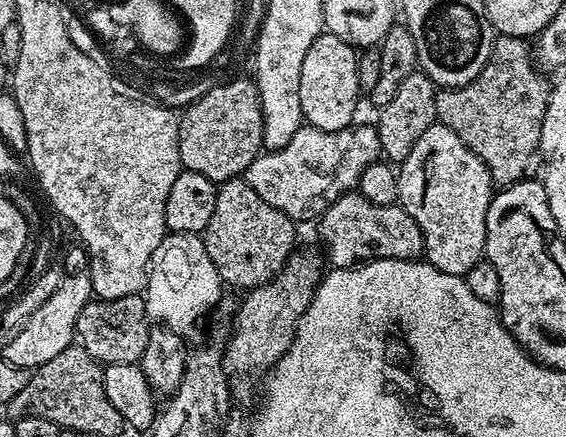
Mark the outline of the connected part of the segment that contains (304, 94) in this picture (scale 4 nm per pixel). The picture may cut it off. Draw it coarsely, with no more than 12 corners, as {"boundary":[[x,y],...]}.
{"boundary":[[315,37],[299,76],[306,124],[354,122],[358,52]]}

